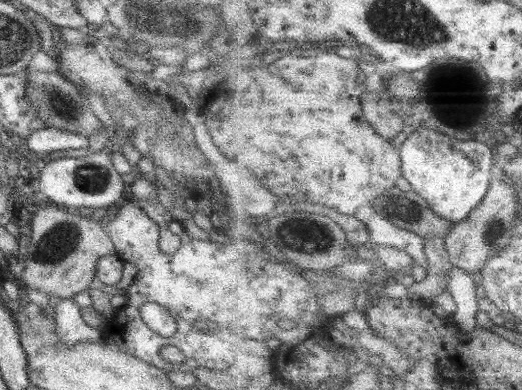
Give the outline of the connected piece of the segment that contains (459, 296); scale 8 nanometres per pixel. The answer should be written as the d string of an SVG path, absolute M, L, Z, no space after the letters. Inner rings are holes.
M453 266L447 274L447 283L451 296L456 303L456 310L451 318L458 328L472 332L478 326L478 297L481 294L472 274Z

